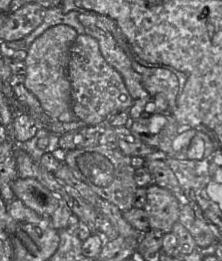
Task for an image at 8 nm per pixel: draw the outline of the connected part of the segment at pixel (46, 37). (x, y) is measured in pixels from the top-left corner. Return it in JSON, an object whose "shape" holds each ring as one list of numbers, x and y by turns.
{"shape":[[56,25,45,30,28,47,24,60,26,65,25,87,38,99,43,111,61,122,76,119,71,108,71,84,67,68,70,47,78,33,67,25]]}

